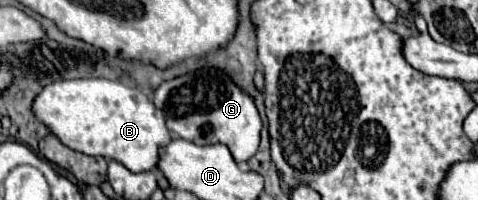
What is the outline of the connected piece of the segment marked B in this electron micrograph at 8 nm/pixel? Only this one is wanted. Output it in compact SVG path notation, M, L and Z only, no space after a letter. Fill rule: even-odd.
M71 79L51 83L35 99L35 115L67 147L85 155L101 155L123 163L129 171L157 169L159 149L171 143L165 115L137 87L111 79Z

